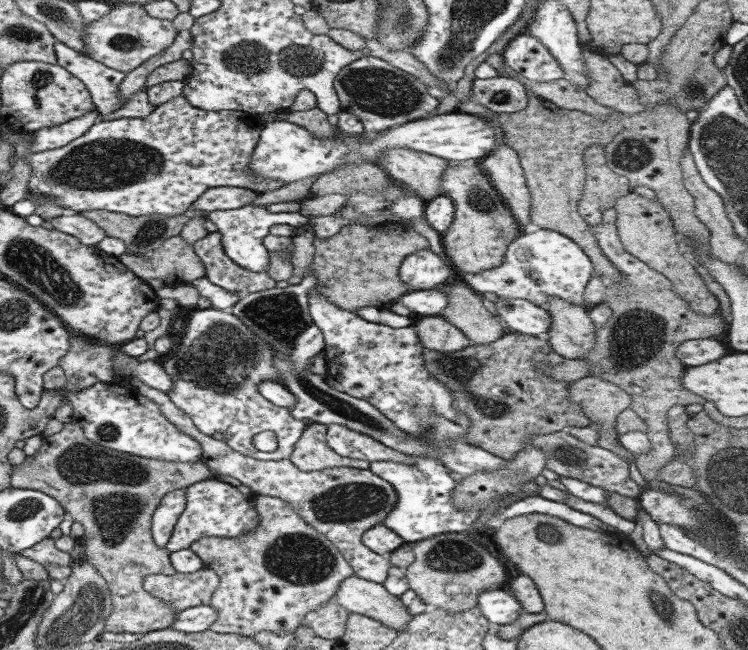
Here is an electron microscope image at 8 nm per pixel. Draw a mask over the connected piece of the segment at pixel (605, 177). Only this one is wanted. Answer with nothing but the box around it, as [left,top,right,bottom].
[578,143,630,227]

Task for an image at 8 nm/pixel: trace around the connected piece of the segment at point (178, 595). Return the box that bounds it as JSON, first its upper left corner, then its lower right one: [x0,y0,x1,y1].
[143,567,219,612]

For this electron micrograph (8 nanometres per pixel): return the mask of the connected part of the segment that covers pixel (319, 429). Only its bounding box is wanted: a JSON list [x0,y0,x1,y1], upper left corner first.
[289,423,371,471]

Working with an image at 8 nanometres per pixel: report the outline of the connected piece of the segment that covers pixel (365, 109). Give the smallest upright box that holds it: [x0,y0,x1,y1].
[335,56,440,133]

